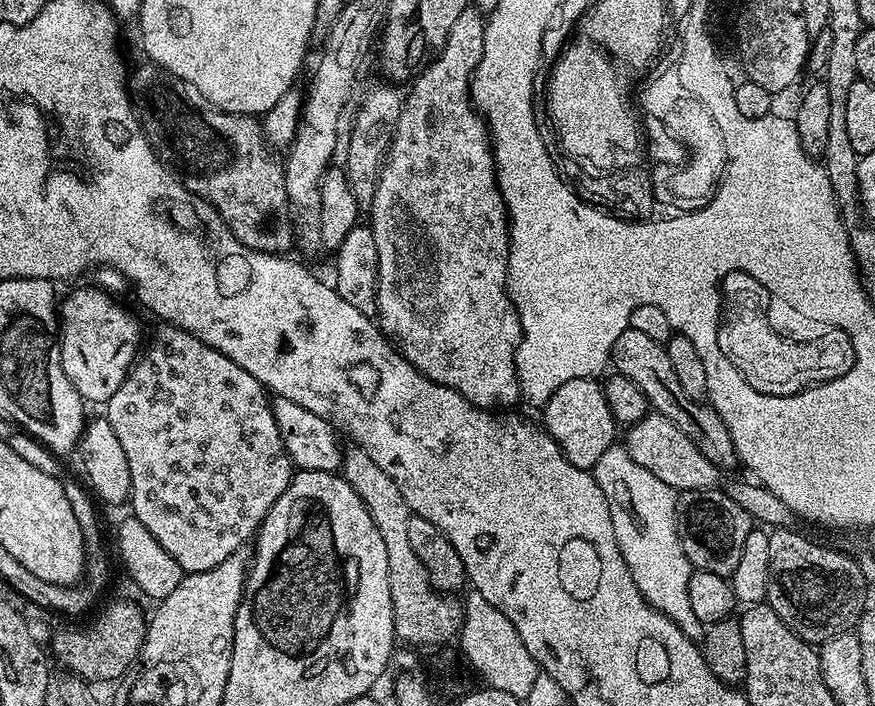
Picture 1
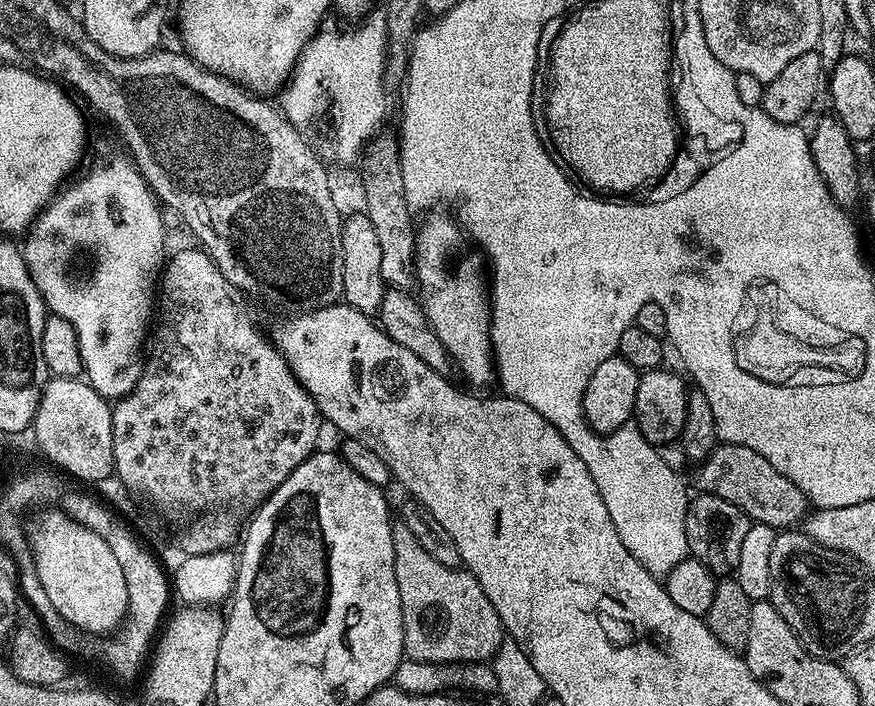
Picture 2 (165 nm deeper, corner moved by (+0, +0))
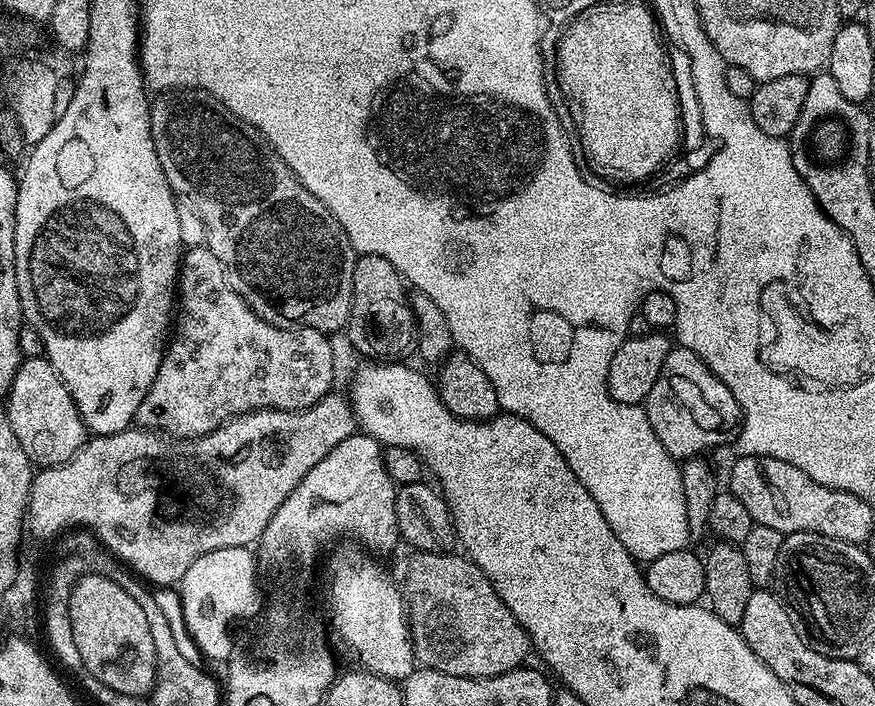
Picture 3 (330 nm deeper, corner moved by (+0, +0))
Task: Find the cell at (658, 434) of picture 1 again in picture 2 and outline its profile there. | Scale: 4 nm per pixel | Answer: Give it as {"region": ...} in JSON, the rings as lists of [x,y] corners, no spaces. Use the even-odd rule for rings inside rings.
{"region":[[[717,443],[715,450],[697,468],[700,468],[696,472],[696,484],[700,487],[697,489],[709,496],[726,498],[726,502],[734,502],[738,510],[747,514],[749,521],[788,530],[799,525],[810,511],[806,494],[802,494],[786,474],[778,474],[762,454],[750,450],[750,446]]]}

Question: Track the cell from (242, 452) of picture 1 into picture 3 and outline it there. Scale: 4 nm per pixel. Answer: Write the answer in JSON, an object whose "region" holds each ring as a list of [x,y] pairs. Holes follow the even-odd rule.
{"region":[[[192,246],[183,253],[178,281],[178,311],[174,331],[167,341],[158,374],[149,386],[135,423],[172,438],[205,436],[219,424],[257,408],[309,408],[333,391],[336,360],[325,333],[313,328],[279,328],[266,322],[228,283],[228,272],[206,246]]]}

